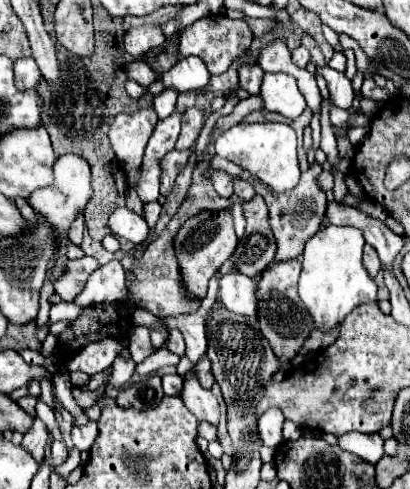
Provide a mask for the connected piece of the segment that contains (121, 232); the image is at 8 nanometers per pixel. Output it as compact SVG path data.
M126 206L116 208L112 212L112 216L108 218L108 226L116 236L126 238L126 240L130 240L134 244L140 244L140 242L144 242L148 238L146 220L140 214L136 214L130 208L126 208Z

